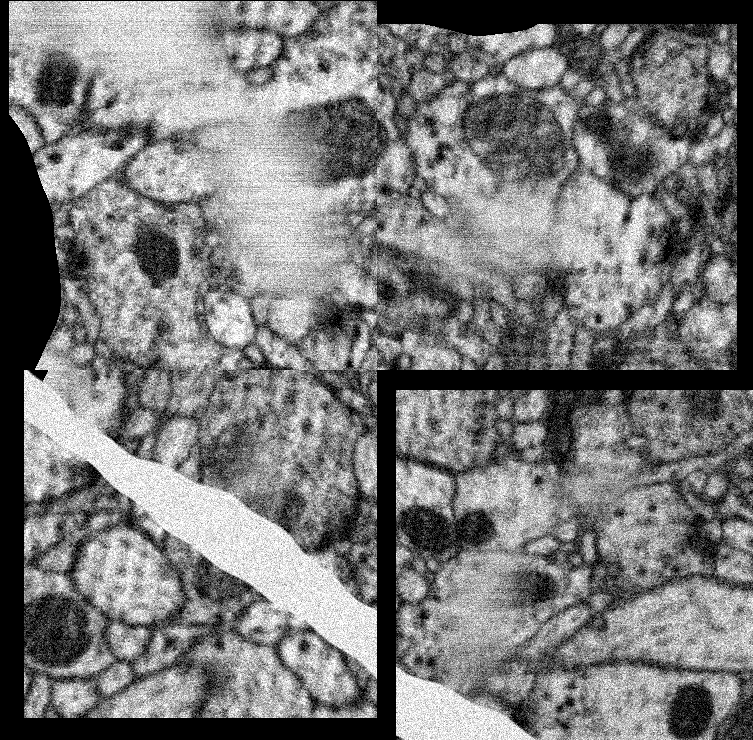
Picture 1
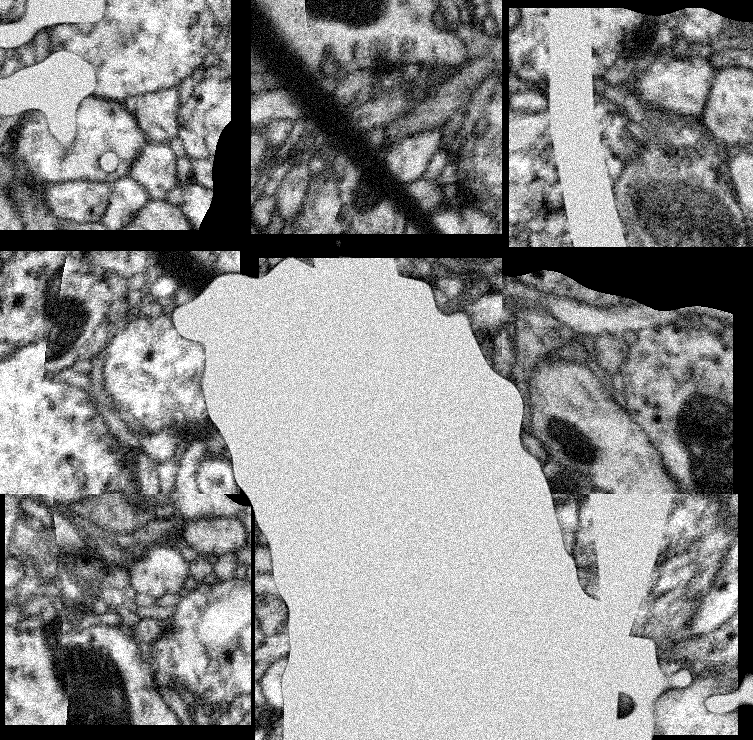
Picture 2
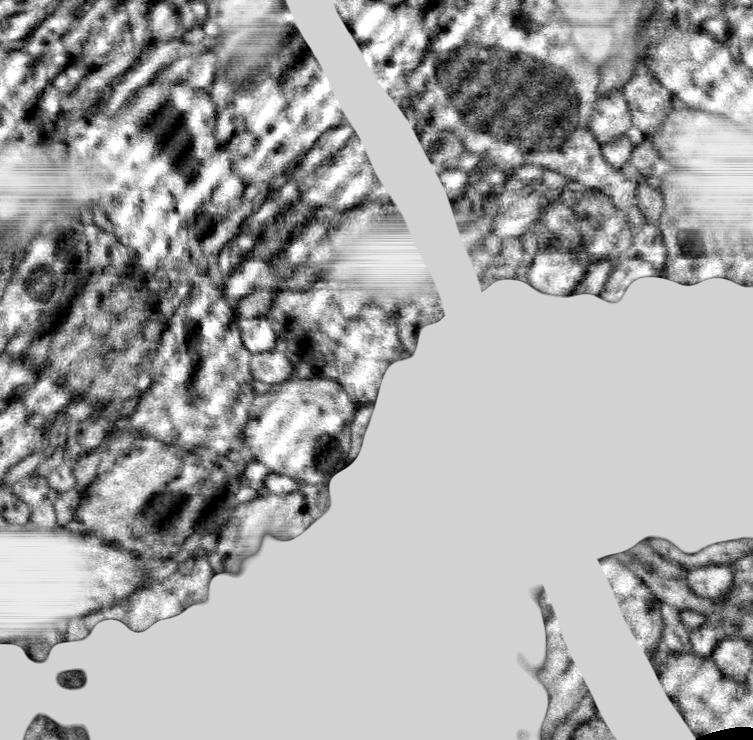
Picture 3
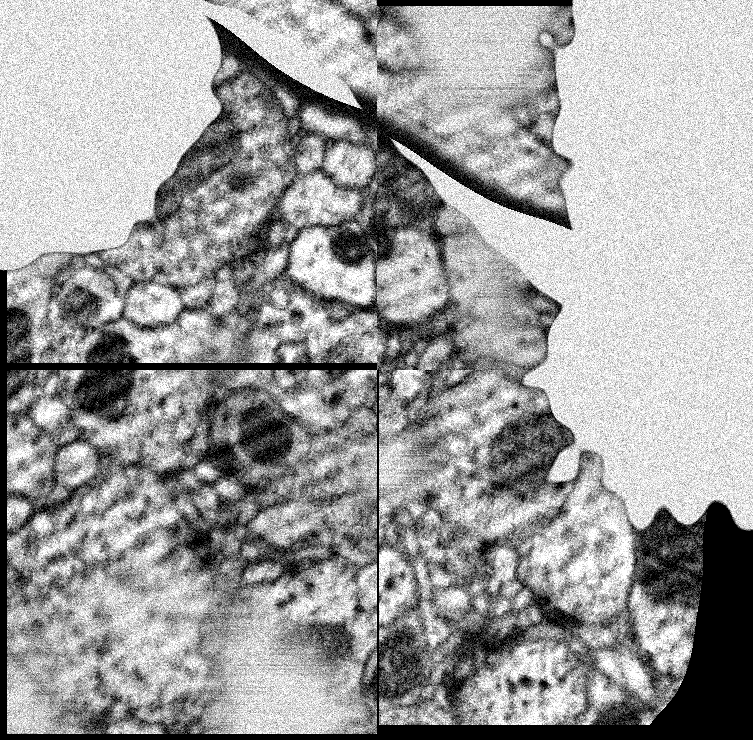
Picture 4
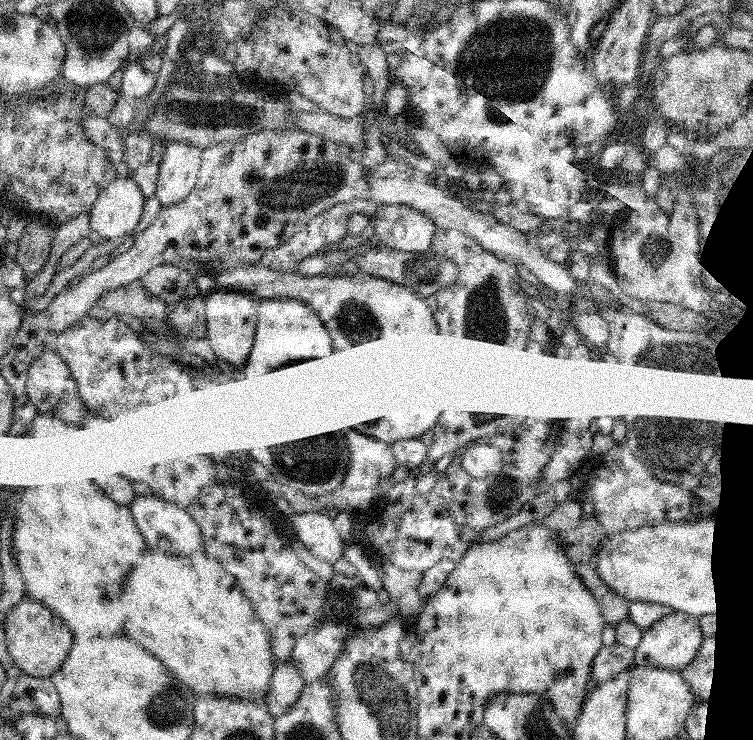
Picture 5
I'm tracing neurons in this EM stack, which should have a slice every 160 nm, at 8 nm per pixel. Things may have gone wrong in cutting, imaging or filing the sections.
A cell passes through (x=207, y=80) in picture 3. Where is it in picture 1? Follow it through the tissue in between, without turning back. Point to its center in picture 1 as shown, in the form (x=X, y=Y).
(x=640, y=158)

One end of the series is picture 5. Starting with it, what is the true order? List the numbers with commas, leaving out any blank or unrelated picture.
5, 2, 3, 1, 4

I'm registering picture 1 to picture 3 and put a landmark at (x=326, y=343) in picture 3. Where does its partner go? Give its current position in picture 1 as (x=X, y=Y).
(x=454, y=404)

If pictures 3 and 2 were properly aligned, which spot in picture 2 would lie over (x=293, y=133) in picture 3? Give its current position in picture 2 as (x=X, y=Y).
(x=207, y=693)

